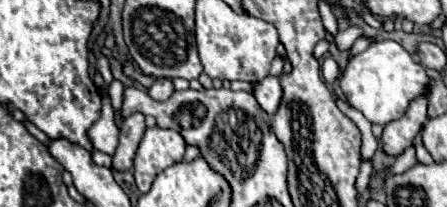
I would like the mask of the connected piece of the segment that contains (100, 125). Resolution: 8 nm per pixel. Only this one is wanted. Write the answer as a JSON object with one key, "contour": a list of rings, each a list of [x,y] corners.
{"contour":[[[103,88],[99,92],[103,94],[103,114],[101,114],[101,120],[89,128],[89,136],[93,140],[95,150],[113,156],[115,148],[117,148],[119,130],[117,130],[115,120],[113,120],[113,104],[111,104],[109,96],[105,94]]]}

